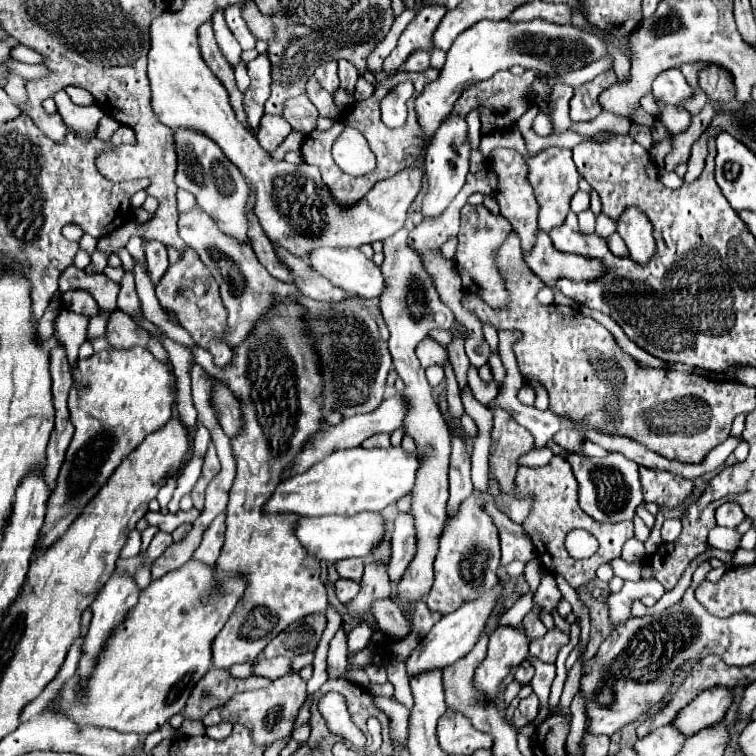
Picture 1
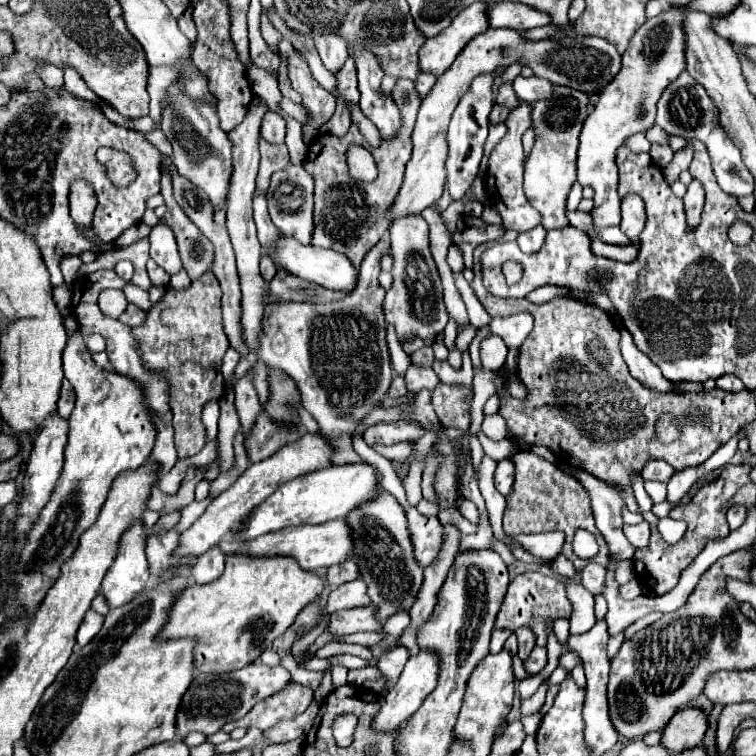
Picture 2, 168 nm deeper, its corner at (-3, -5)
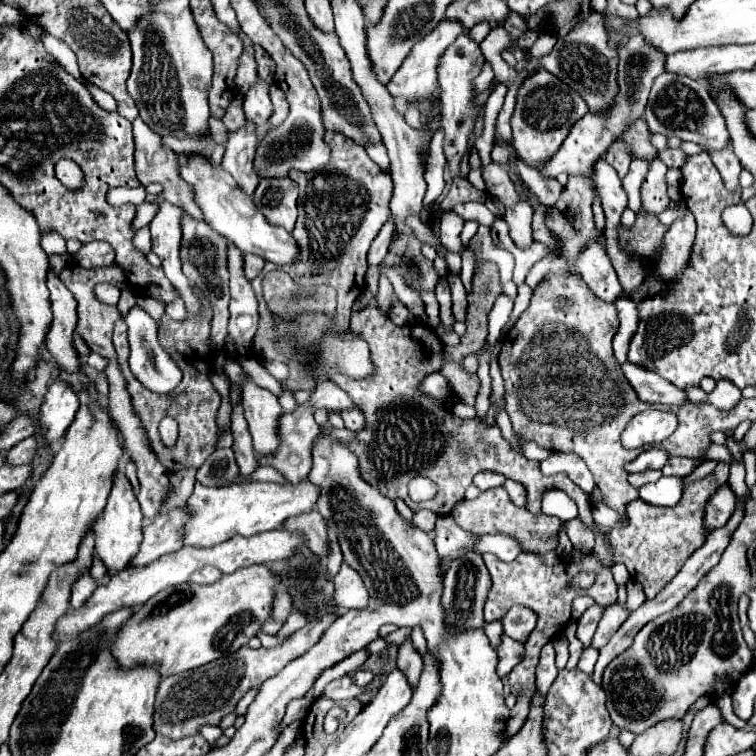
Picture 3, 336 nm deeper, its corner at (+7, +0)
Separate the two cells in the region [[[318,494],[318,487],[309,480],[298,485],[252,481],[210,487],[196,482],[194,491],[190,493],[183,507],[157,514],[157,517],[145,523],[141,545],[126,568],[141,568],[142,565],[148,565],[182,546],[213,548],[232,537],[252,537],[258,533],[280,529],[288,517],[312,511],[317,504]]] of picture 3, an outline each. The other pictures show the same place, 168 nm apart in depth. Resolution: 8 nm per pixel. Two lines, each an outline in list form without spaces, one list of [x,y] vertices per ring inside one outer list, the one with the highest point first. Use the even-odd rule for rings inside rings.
[[[309,480],[298,485],[252,481],[210,487],[196,482],[194,491],[183,506],[187,518],[182,525],[182,546],[213,548],[232,537],[252,537],[258,533],[280,529],[288,517],[312,511],[317,504],[318,494],[318,487]]]
[[[180,507],[157,514],[153,520],[147,521],[138,552],[130,558],[126,568],[141,568],[182,548],[182,525],[186,518],[186,511]]]

